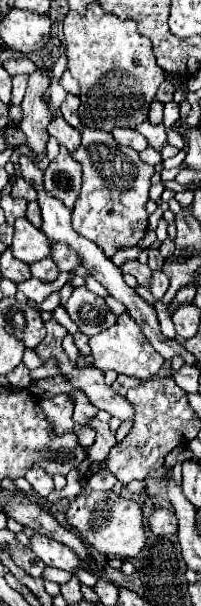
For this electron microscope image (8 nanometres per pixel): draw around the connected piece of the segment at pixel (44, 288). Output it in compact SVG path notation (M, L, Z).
M63 272L63 274L57 276L53 282L43 282L43 280L37 280L37 278L29 278L29 280L25 280L23 284L19 284L17 288L19 288L29 300L33 300L33 302L43 302L49 294L59 292L59 290L65 286L67 280L69 280L69 274Z

